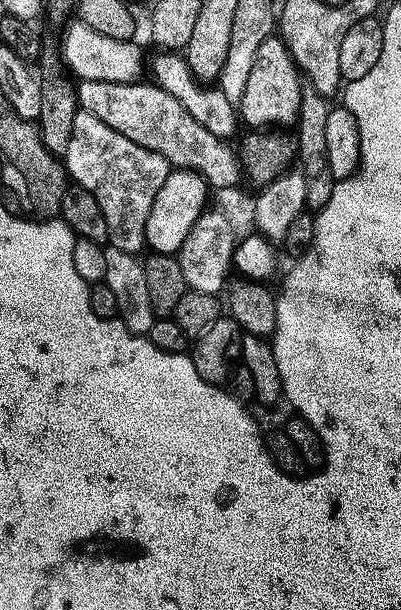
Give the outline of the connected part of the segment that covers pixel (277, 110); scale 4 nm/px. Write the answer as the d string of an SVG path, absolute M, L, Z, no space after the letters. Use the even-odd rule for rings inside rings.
M270 35L263 41L265 42L258 49L258 55L261 58L260 63L253 70L250 69L248 73L248 85L246 85L243 99L238 106L239 118L245 126L256 121L264 129L293 128L297 126L302 108L304 85L301 76L285 40L279 36Z

